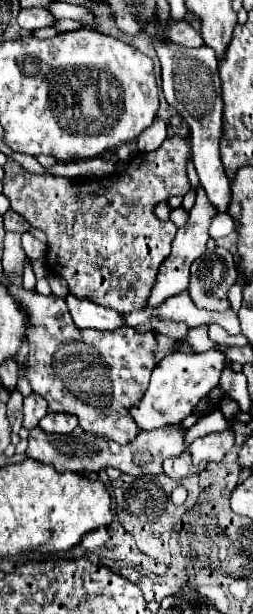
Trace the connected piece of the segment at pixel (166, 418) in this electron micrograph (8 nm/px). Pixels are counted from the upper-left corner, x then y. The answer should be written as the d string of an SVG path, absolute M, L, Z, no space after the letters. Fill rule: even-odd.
M209 350L201 354L187 354L187 352L167 354L153 370L151 384L145 396L141 398L141 402L135 404L135 408L131 408L135 424L141 430L155 430L179 424L193 412L195 404L219 384L223 368L225 368L225 354L221 350Z

